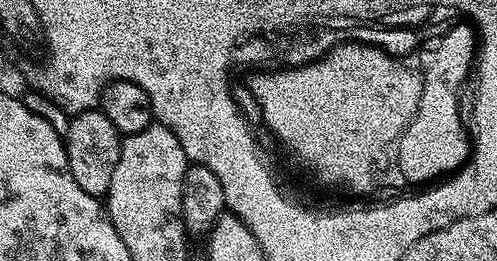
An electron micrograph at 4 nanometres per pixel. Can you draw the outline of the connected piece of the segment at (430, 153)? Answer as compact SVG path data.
M460 27L452 35L425 40L423 56L417 60L425 82L420 86L418 109L409 120L400 137L399 171L406 182L424 185L451 174L467 162L470 139L466 125L462 123L458 97L460 89L471 74L478 49L475 28Z

